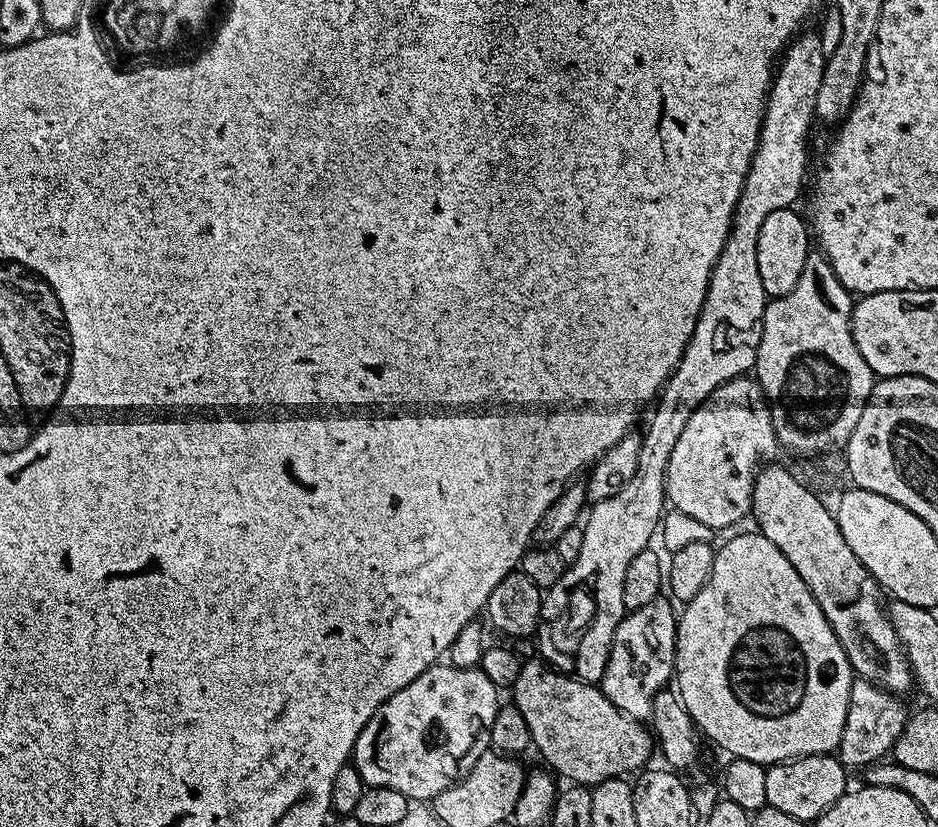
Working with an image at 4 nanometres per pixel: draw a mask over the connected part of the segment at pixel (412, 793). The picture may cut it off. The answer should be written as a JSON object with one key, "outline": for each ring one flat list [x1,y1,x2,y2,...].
{"outline":[[437,662,422,674,418,674,418,678,414,678,414,682,410,682,410,686,402,686,402,690,398,690,398,694,394,694,389,700,382,702,382,706,378,706,378,710,372,713,370,722,366,722,366,726,358,734,356,744,352,747,351,763,355,764,358,774,369,788,398,790,398,794,405,796,409,802,431,802,435,796,442,794,442,790,450,790,459,780,463,780,469,768,474,766,474,762,478,762,478,758,482,758,482,754,489,751,490,726,494,726,494,714,500,709,502,703,501,697,496,696,499,695,494,682,490,682,490,678,486,678,486,674,479,666,455,668,447,662]]}

